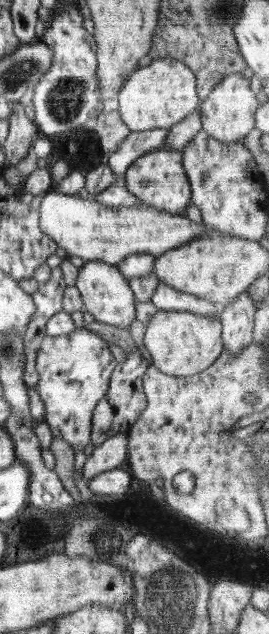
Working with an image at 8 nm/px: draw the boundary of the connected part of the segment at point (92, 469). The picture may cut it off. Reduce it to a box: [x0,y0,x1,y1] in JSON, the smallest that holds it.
[83,433,128,482]

